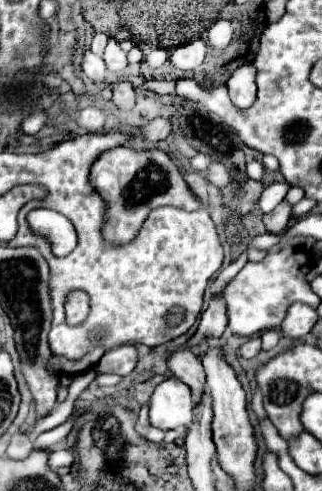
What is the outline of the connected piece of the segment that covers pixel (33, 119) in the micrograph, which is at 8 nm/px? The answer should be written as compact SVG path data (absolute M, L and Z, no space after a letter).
M29 114L23 120L23 132L25 135L33 136L39 132L39 128L45 124L45 114Z

